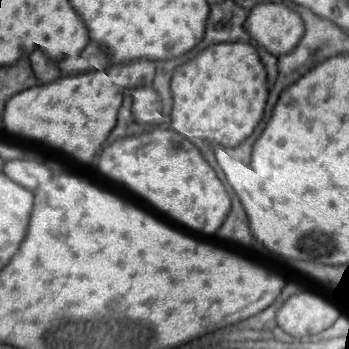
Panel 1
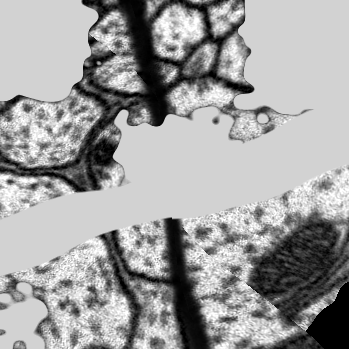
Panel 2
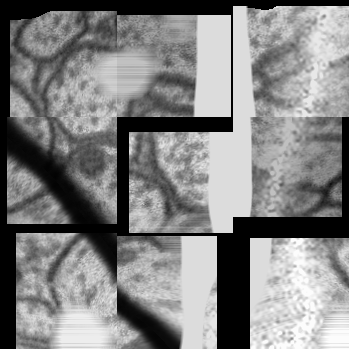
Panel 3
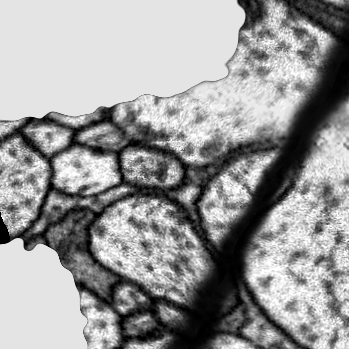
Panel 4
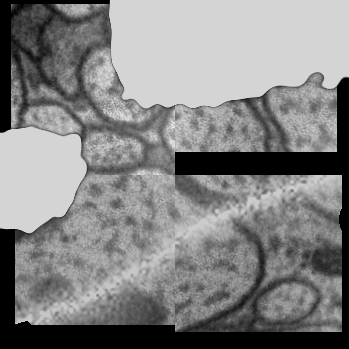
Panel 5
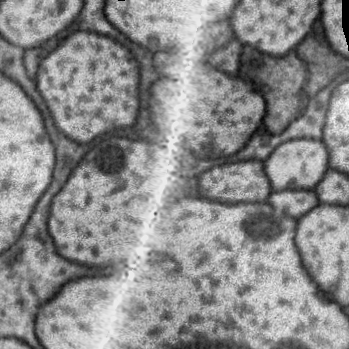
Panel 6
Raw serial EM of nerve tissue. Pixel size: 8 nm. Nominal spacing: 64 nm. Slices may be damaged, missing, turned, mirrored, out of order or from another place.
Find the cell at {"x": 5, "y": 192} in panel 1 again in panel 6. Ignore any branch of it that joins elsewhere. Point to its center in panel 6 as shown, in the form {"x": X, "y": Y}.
{"x": 336, "y": 243}

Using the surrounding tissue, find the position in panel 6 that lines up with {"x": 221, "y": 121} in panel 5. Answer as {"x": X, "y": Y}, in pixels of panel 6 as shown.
{"x": 95, "y": 196}

